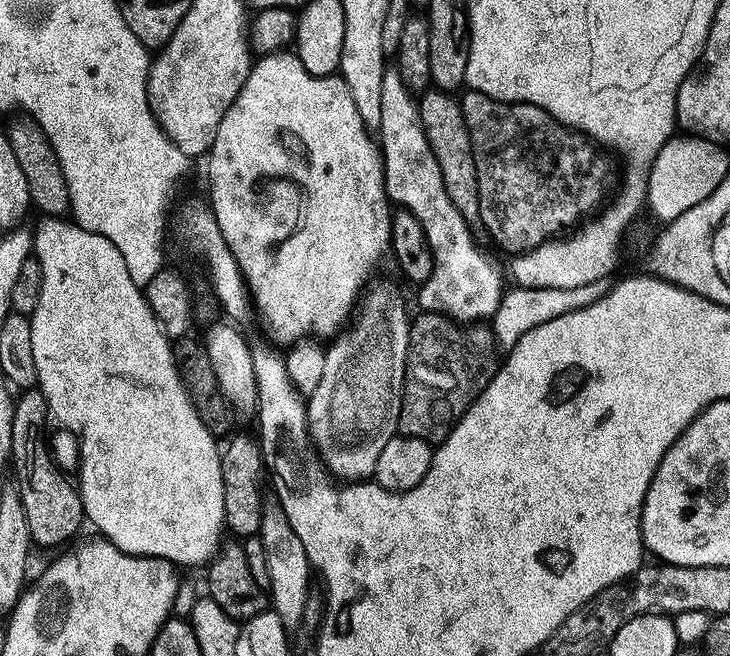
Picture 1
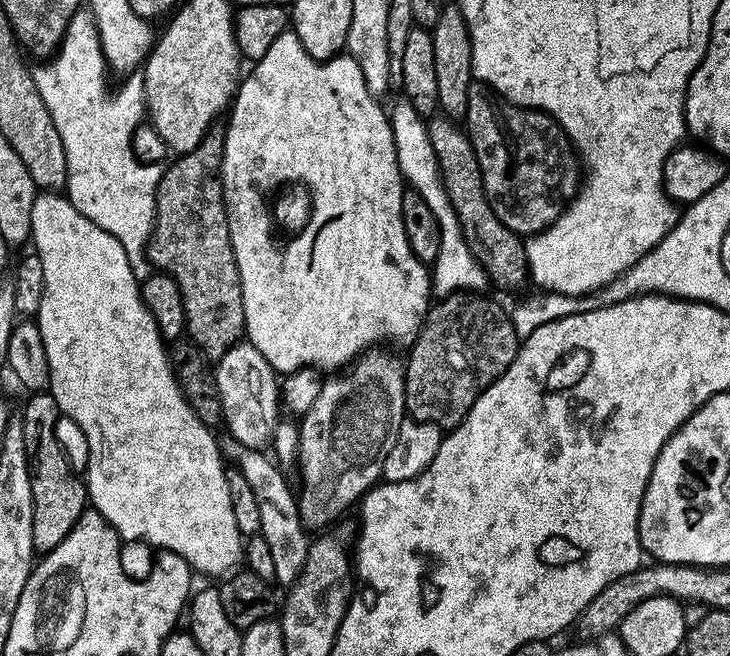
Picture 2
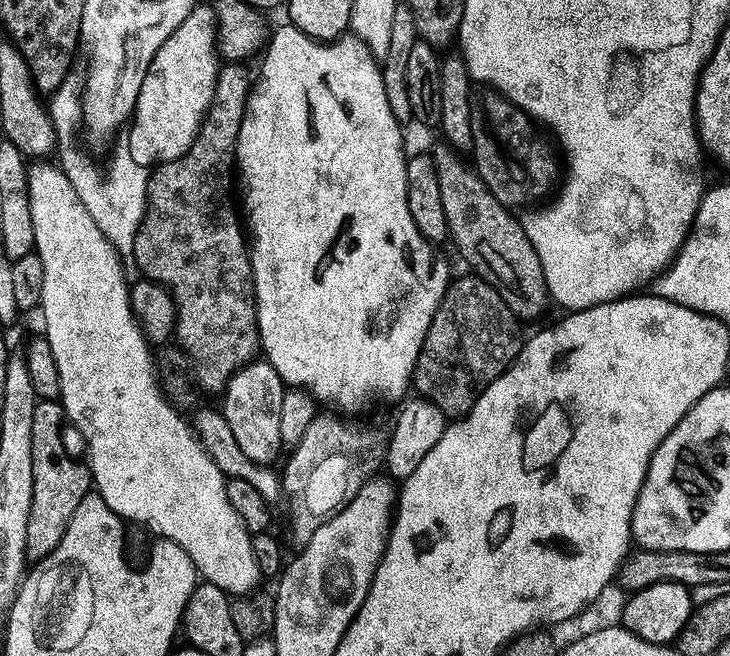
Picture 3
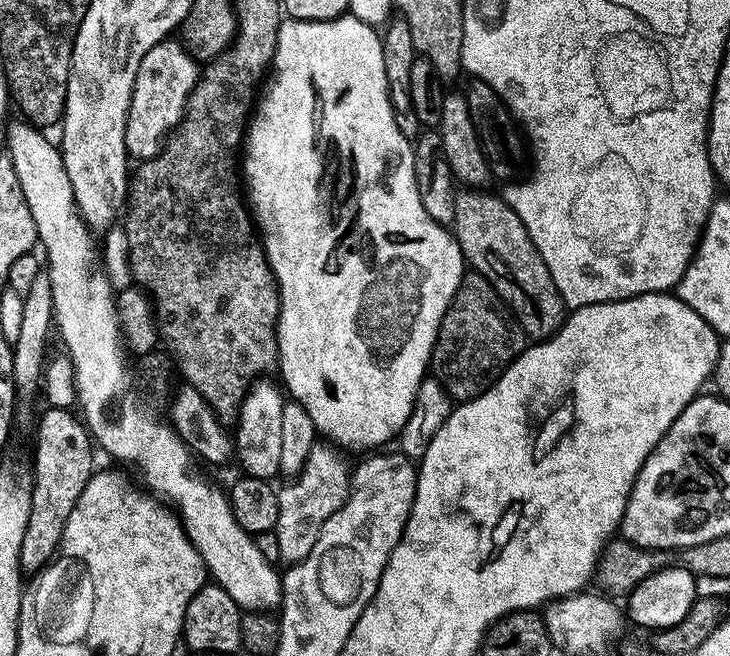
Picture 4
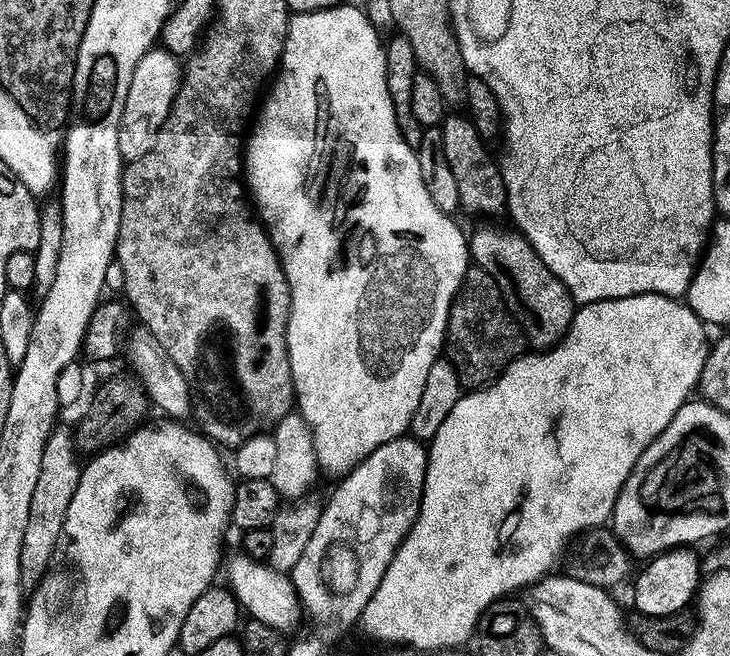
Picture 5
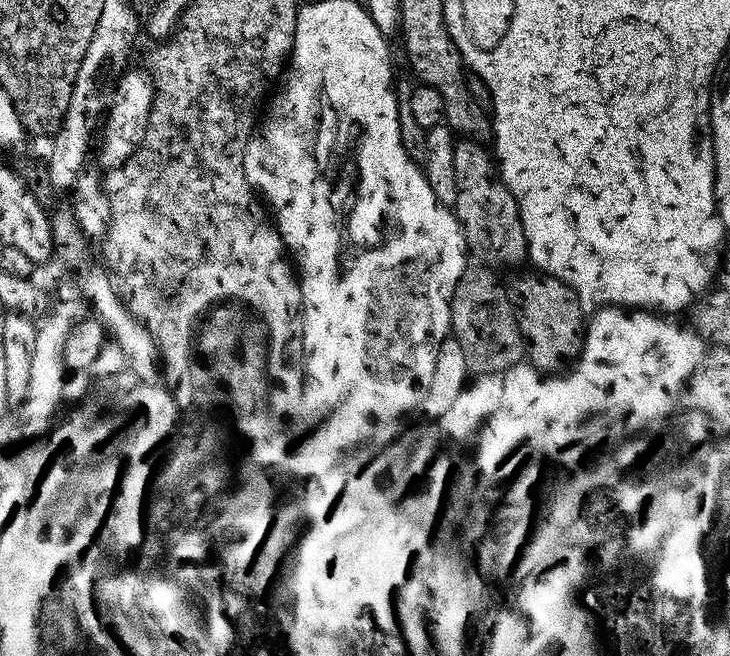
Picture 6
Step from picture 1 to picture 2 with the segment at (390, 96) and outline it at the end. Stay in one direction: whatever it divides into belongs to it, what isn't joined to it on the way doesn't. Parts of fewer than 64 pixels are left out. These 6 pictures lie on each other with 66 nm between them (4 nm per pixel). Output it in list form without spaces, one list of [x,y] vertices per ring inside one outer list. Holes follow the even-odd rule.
[[[398,100],[389,111],[392,137],[395,140],[396,162],[404,182],[427,202],[439,224],[438,254],[432,263],[433,293],[440,298],[457,292],[480,292],[488,284],[484,268],[470,254],[466,246],[461,224],[452,211],[445,188],[441,184],[440,172],[437,170],[437,158],[430,144],[427,125],[412,106],[405,100]]]

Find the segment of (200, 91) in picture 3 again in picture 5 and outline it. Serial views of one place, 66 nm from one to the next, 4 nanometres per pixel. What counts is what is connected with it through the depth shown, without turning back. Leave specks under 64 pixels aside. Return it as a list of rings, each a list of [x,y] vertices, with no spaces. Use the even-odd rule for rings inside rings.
[[[163,46],[152,47],[138,62],[138,66],[134,66],[130,90],[126,90],[126,98],[119,109],[118,150],[125,161],[142,158],[142,154],[146,154],[150,146],[154,146],[160,128],[170,114],[181,79],[181,61]]]

